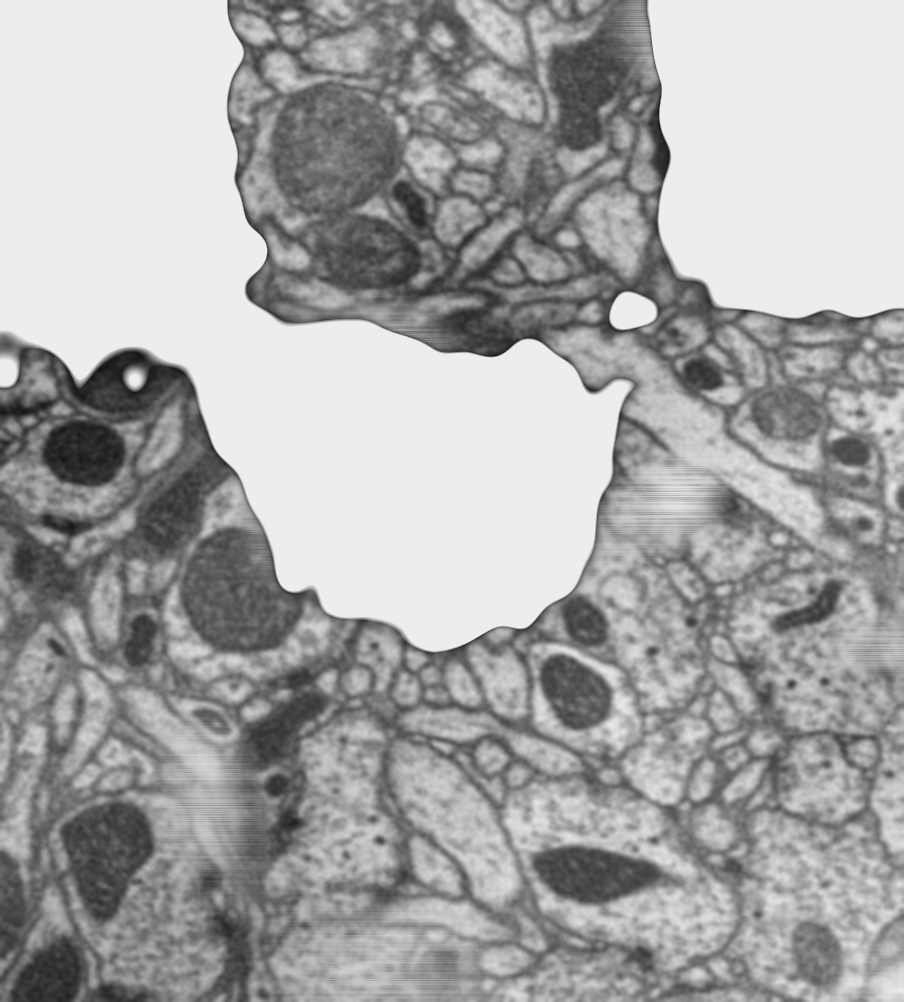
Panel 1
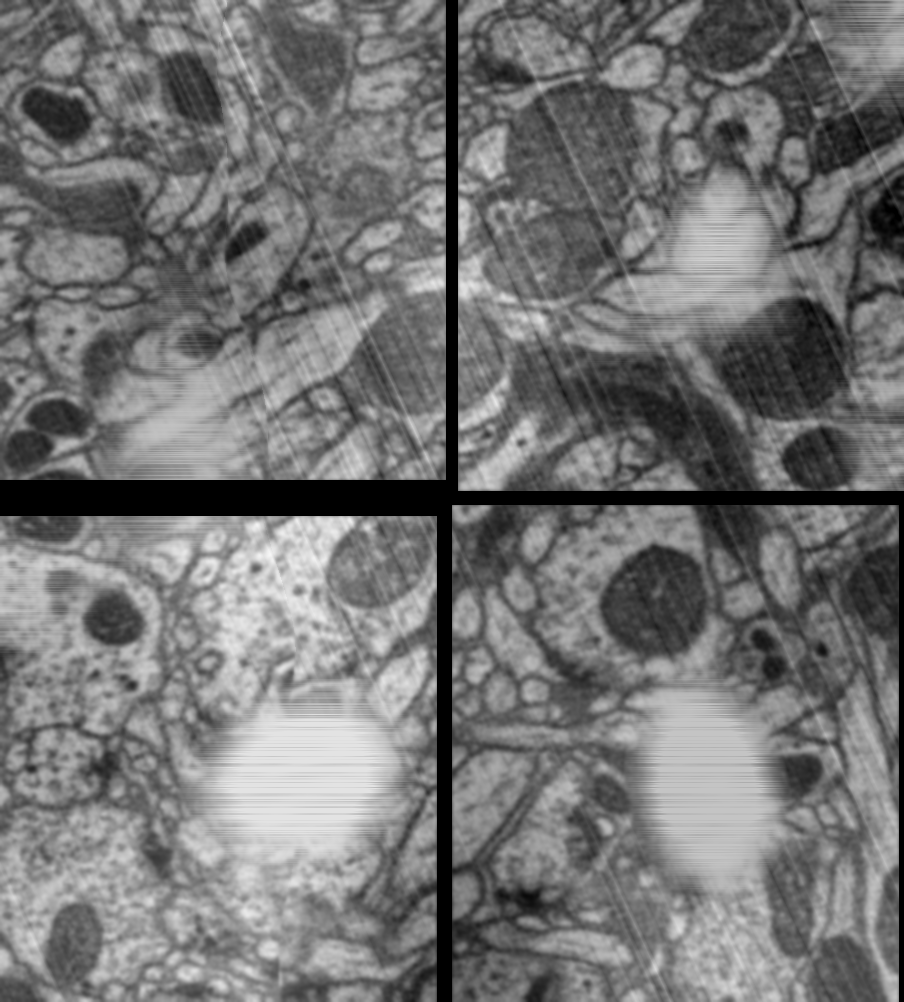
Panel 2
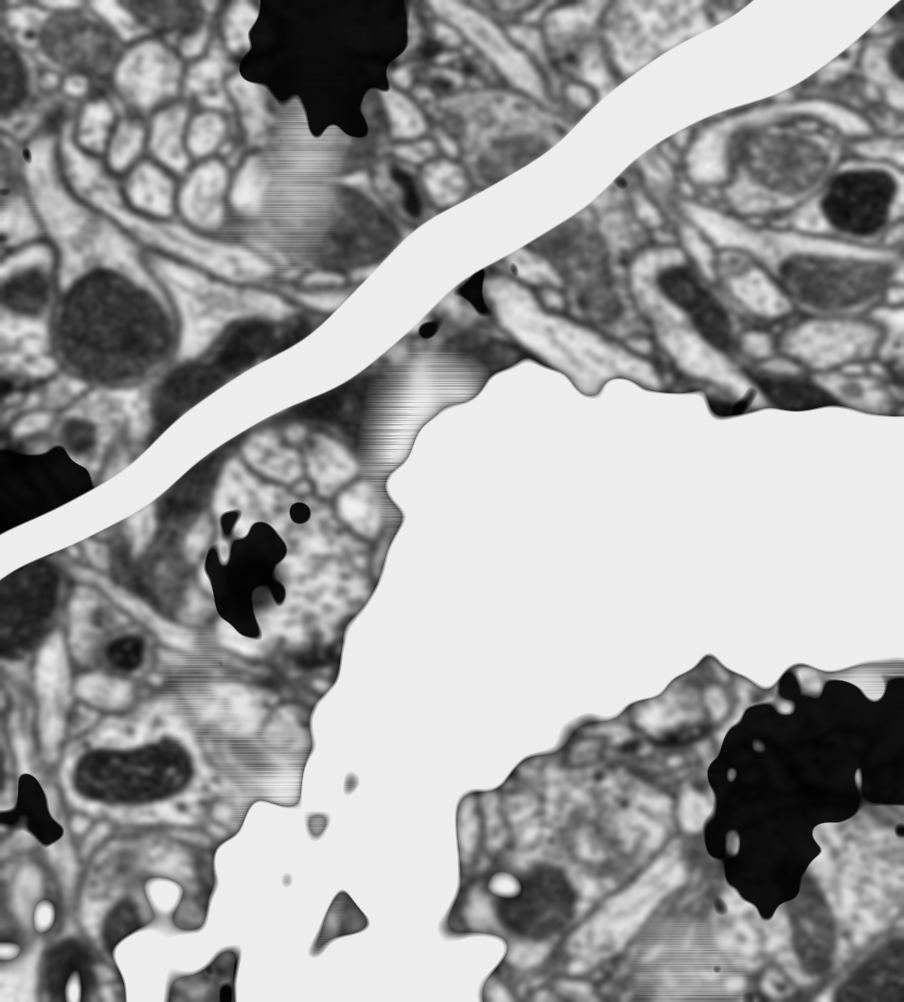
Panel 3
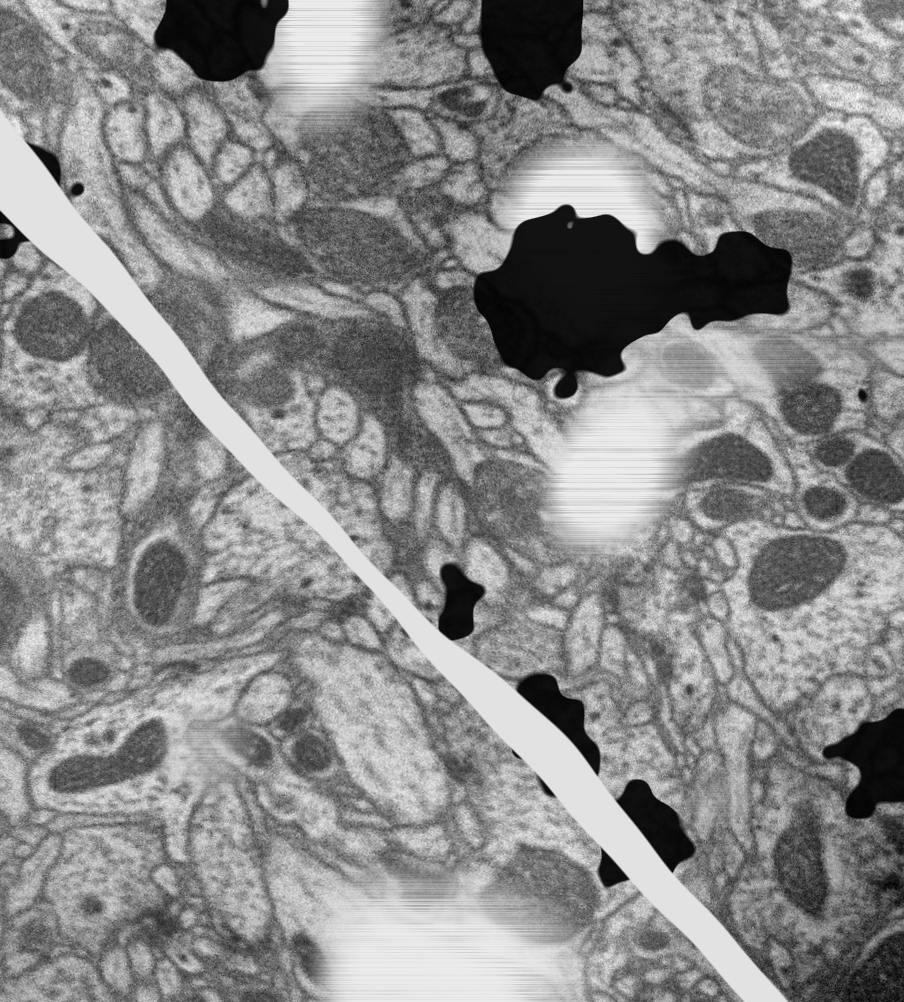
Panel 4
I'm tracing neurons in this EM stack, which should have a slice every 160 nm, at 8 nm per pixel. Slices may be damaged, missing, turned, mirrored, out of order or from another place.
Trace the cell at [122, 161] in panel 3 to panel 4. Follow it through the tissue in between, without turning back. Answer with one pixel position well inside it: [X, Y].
[165, 120]

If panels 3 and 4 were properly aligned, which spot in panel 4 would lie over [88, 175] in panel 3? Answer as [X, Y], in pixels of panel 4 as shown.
[124, 183]

